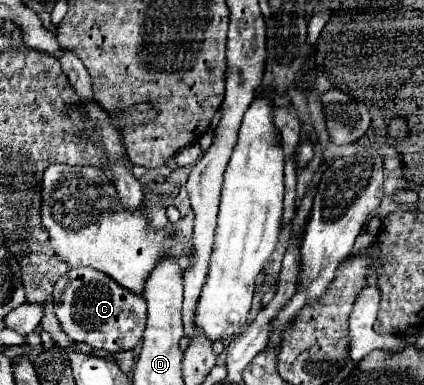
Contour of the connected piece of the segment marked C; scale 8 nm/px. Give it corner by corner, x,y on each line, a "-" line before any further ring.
68,268
68,272
58,278
54,286
54,314
62,330
68,334
72,342
84,342
94,350
106,350
106,352
120,352
120,350
136,348
138,342
142,340
144,322
146,322
144,298
124,290
122,286
116,286
112,278
92,268

